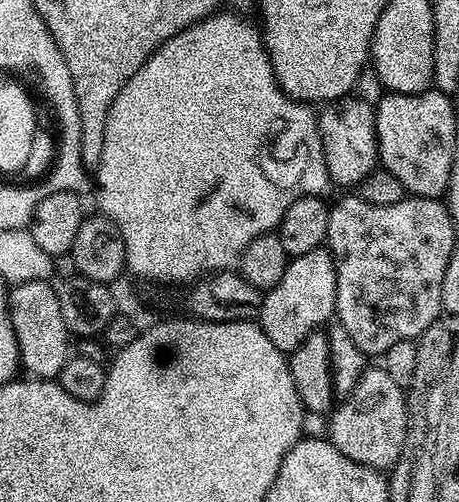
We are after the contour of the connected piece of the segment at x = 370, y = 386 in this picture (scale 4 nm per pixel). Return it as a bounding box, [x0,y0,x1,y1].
[329,368,409,472]

